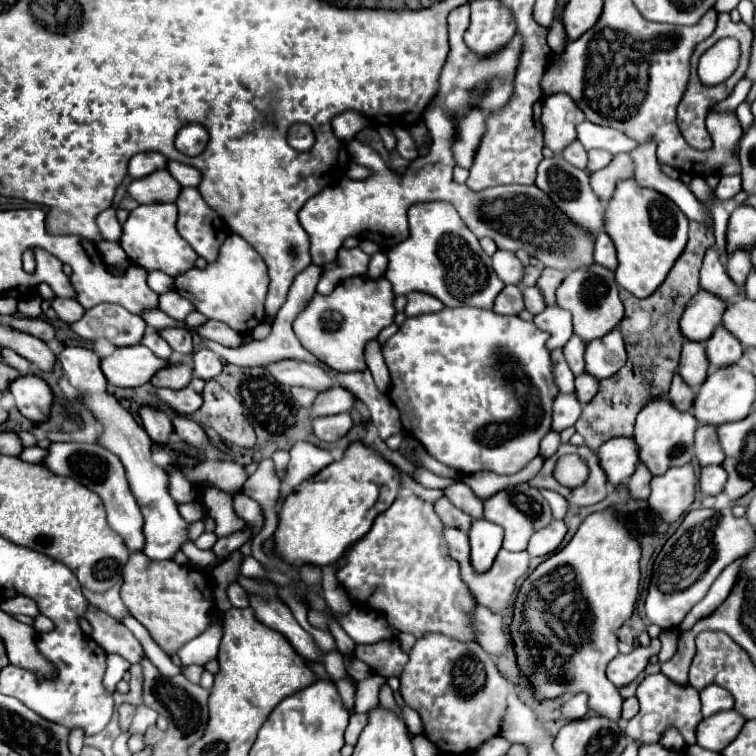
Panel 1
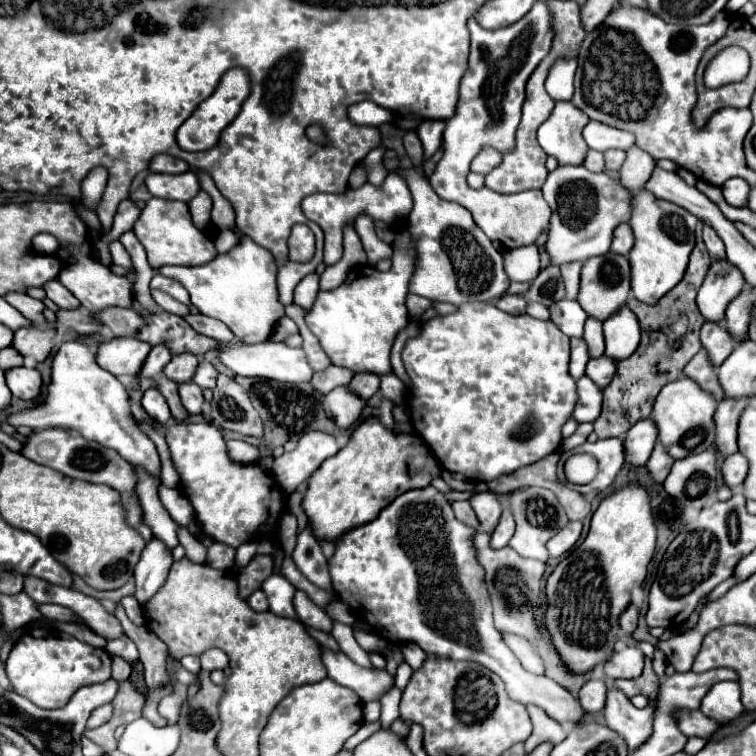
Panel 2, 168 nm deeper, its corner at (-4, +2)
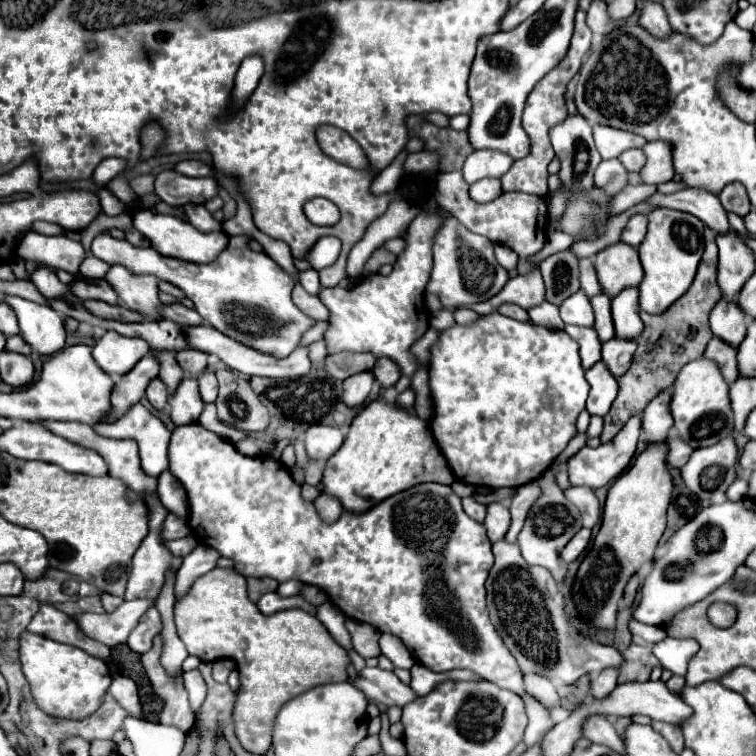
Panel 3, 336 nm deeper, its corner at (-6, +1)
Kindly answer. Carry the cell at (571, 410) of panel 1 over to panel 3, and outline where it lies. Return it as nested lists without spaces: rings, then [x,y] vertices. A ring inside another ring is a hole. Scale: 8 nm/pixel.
[[[597,362],[585,372],[585,380],[589,382],[589,398],[587,398],[587,412],[593,416],[605,416],[617,396],[617,380],[607,372],[603,362]]]

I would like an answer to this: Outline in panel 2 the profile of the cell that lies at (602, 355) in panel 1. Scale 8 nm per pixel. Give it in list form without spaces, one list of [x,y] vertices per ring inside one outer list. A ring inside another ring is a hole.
[[[623,305],[617,313],[613,313],[613,317],[609,317],[603,323],[603,329],[605,329],[607,357],[621,361],[633,355],[641,339],[641,327],[637,315],[633,315],[633,311],[627,305]]]

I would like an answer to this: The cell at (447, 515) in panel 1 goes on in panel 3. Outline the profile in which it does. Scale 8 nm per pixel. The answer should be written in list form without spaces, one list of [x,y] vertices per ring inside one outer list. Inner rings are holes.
[[[463,498],[463,510],[467,516],[471,516],[477,522],[483,522],[485,518],[485,504],[477,502],[475,498]]]

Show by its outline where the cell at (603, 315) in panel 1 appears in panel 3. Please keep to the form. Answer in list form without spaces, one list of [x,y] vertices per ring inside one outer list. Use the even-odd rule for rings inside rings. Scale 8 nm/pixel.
[[[623,242],[611,244],[597,252],[593,264],[601,292],[609,298],[615,298],[625,288],[635,288],[641,284],[643,268],[639,264],[637,248],[631,248]]]

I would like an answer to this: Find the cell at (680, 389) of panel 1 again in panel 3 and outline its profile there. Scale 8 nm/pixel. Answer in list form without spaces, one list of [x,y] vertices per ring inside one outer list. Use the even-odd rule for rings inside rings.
[[[711,338],[711,342],[707,344],[703,356],[717,362],[717,366],[723,372],[723,378],[725,378],[727,384],[735,382],[735,378],[737,378],[737,372],[735,372],[735,348],[727,346],[719,338]]]

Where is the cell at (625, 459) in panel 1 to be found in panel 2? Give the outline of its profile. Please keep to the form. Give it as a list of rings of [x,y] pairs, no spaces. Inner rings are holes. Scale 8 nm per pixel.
[[[641,419],[625,435],[625,459],[627,463],[641,467],[651,457],[651,451],[657,441],[657,425],[653,419]]]

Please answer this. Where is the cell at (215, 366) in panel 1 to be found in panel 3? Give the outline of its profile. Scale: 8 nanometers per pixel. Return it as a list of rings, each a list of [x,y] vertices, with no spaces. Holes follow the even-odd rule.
[[[203,372],[199,376],[199,390],[205,402],[215,402],[217,398],[217,378],[213,372]]]

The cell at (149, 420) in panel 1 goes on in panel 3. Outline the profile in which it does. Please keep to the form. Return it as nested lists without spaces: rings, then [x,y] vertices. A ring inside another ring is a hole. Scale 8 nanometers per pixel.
[[[155,378],[149,386],[147,386],[147,400],[151,402],[153,408],[163,410],[167,404],[167,388],[161,384],[159,378]]]

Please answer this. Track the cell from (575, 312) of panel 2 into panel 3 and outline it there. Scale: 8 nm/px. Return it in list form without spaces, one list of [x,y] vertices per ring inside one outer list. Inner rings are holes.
[[[575,292],[573,296],[569,296],[561,306],[561,320],[565,324],[573,324],[573,326],[585,326],[589,328],[593,324],[593,310],[591,310],[591,302],[587,296],[583,296],[583,292]]]

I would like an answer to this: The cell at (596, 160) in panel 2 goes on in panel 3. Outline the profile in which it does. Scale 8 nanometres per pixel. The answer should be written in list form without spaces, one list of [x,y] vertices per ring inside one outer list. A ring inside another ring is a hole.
[[[601,160],[595,170],[595,184],[609,194],[617,194],[627,186],[627,170],[619,160]]]

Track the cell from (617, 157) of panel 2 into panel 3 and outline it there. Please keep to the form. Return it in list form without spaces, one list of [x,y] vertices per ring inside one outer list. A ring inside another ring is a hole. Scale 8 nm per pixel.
[[[639,148],[623,152],[623,156],[619,156],[619,160],[621,160],[621,164],[625,166],[627,172],[639,172],[639,168],[645,164],[643,150],[639,150]]]

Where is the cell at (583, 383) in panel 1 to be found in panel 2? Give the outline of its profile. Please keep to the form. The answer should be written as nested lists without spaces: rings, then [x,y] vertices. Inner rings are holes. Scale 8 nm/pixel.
[[[601,355],[601,357],[597,357],[597,359],[589,359],[585,373],[587,373],[599,387],[605,389],[605,387],[611,383],[615,371],[617,371],[617,361],[615,361],[615,359],[609,359],[607,355]]]

